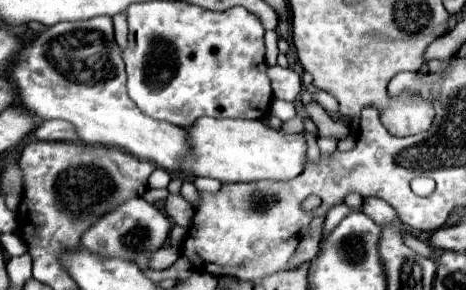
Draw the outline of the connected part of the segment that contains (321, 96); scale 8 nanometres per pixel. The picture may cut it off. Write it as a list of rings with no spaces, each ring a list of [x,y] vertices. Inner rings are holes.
[[[327,92],[318,93],[317,101],[330,114],[338,111],[338,102]]]

